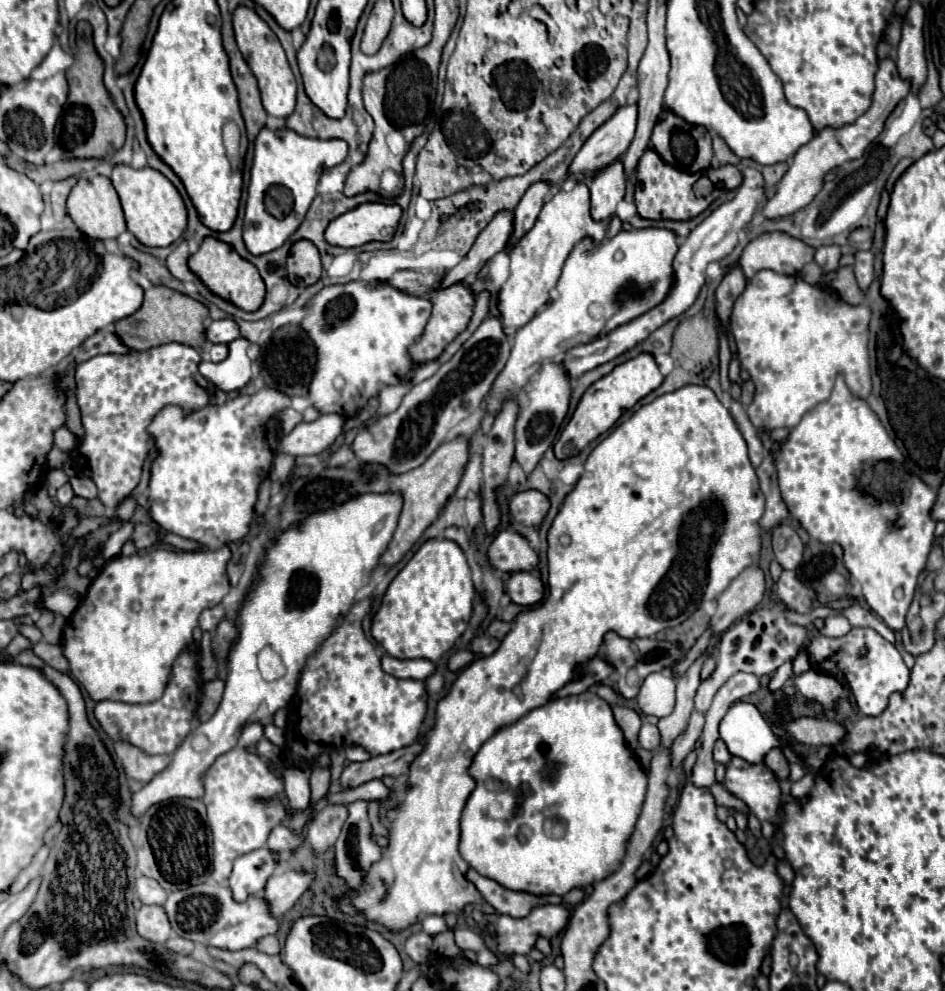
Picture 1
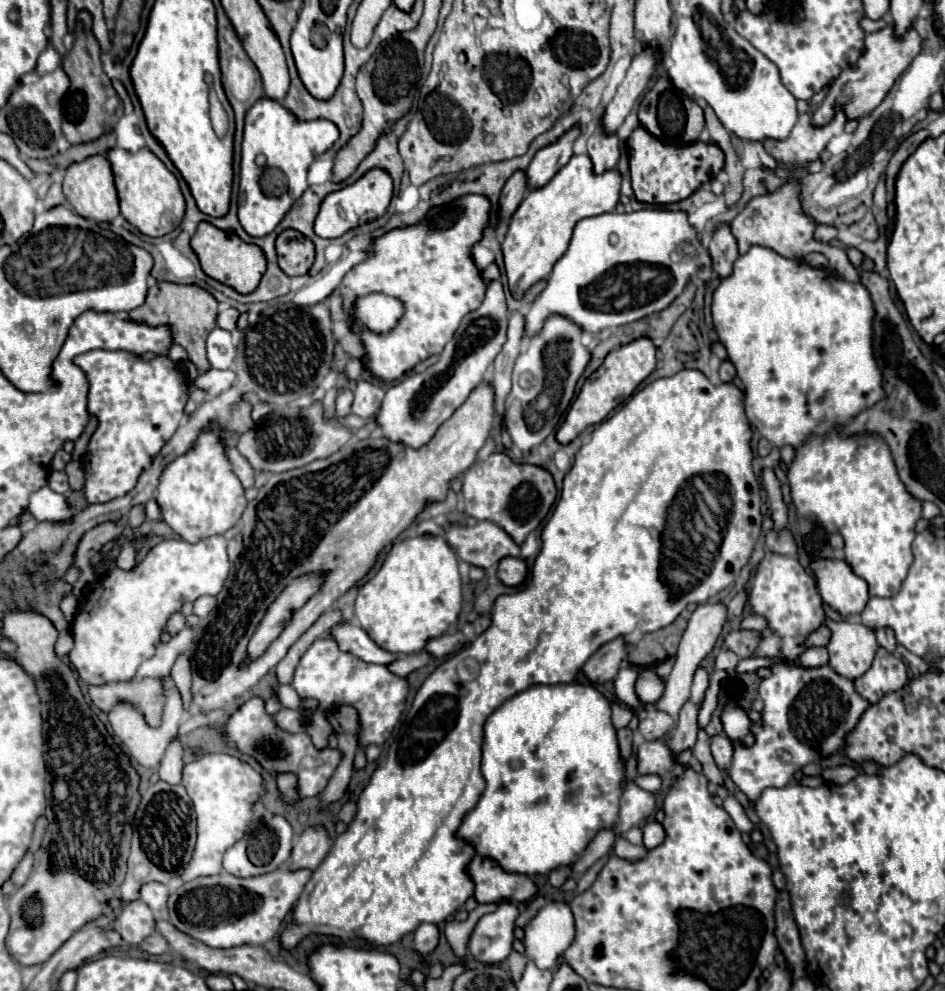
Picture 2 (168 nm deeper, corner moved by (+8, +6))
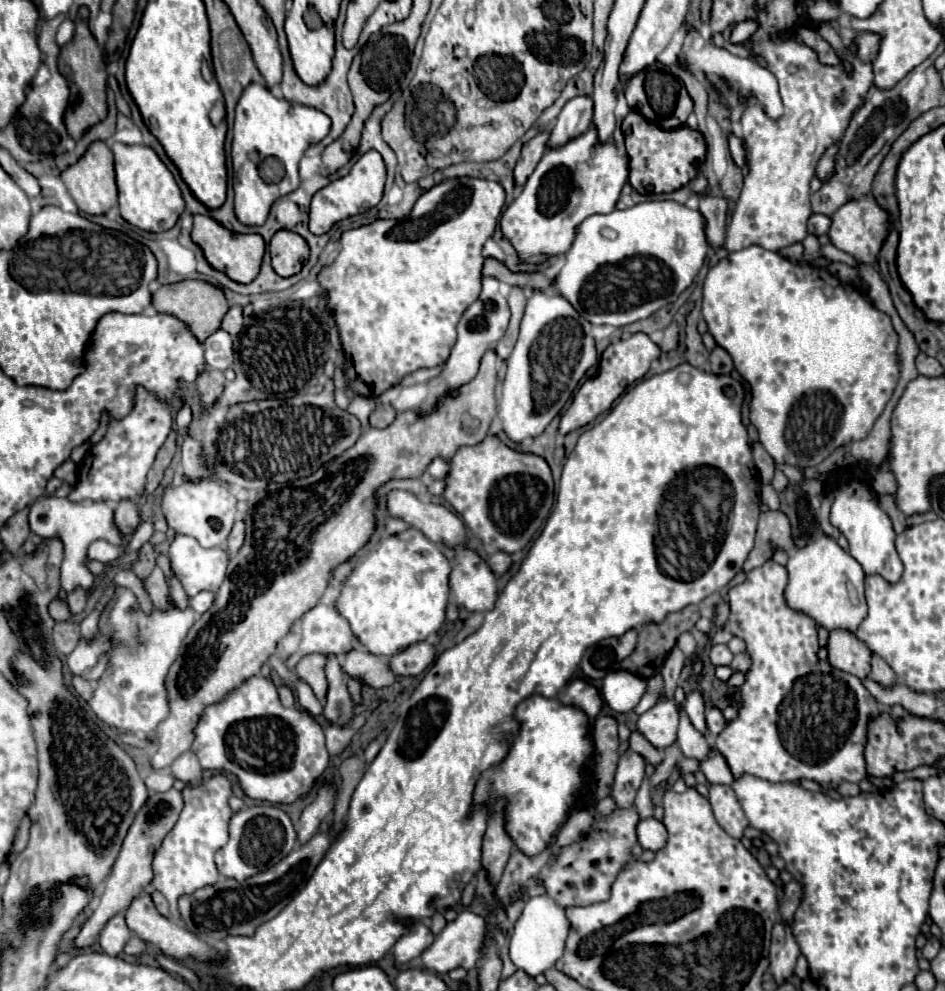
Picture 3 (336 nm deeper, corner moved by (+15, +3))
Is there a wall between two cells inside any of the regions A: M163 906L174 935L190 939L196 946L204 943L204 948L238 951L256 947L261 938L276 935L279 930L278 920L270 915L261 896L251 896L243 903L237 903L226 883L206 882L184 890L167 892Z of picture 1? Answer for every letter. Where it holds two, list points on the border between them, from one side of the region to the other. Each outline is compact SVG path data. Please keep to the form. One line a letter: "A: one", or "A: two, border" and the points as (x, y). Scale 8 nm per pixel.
A: one

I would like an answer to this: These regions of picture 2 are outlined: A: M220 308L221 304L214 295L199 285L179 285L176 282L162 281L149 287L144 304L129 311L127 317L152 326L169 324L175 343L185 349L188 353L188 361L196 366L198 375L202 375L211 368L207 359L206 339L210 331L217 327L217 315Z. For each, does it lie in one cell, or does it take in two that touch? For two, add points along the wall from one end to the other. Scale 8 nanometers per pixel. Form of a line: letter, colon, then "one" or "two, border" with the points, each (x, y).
A: one

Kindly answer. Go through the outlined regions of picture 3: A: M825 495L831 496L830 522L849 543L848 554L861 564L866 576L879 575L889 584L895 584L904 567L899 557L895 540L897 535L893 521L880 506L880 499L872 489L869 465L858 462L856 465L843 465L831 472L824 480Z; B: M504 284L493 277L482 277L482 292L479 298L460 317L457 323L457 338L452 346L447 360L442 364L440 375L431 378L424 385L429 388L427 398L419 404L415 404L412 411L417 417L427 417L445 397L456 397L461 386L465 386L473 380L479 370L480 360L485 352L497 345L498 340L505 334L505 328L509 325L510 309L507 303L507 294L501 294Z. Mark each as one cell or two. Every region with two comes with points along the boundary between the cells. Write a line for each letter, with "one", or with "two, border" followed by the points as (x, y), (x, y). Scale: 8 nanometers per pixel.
A: one
B: one

